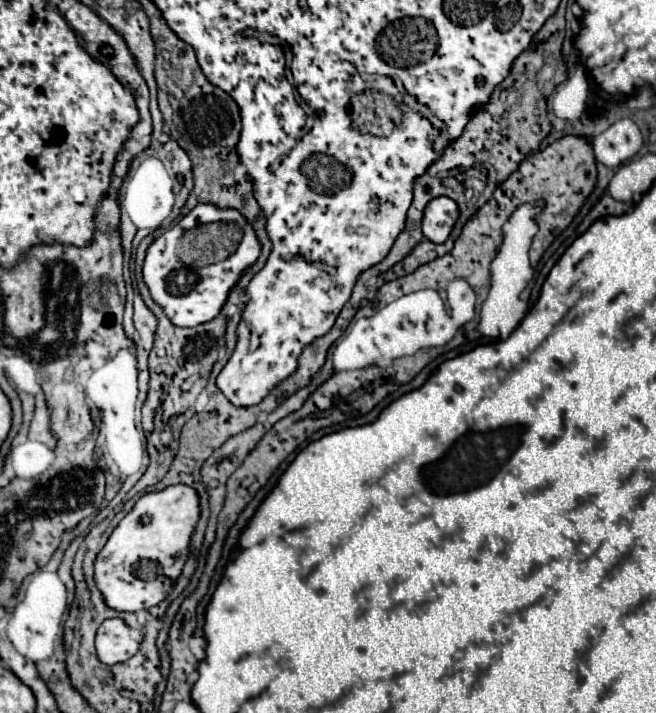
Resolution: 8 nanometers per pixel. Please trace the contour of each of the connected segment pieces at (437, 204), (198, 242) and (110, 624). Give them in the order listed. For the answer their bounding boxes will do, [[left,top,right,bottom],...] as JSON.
[[423,198,457,244],[143,204,261,328],[95,618,139,666]]

